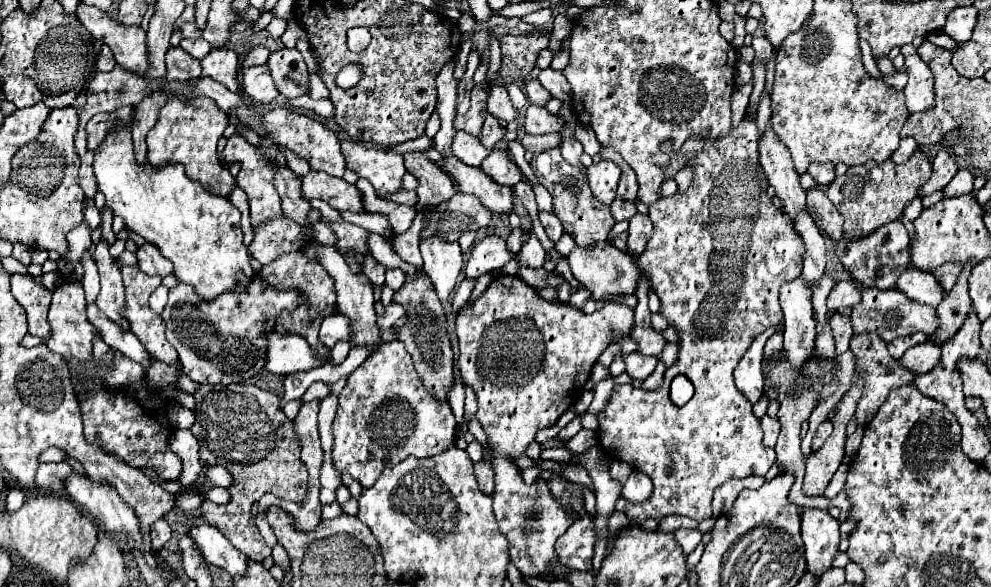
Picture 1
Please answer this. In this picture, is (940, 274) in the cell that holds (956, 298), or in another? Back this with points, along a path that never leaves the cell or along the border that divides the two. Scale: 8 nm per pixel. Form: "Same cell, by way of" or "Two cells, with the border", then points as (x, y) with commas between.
Two cells, with the border (946, 294), (949, 291), (951, 291), (951, 289), (953, 289), (953, 287), (955, 286), (955, 283), (959, 275), (963, 272), (963, 265)

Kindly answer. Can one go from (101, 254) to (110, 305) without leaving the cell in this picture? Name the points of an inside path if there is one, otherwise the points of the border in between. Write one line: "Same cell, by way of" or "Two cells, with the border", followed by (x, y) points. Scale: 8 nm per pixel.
Same cell, by way of (106, 280)

